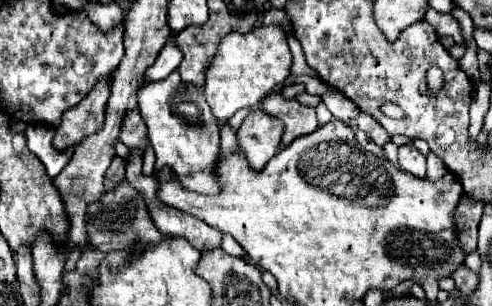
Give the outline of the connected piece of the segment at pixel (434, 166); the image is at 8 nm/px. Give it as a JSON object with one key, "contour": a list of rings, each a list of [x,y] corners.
{"contour":[[[428,153],[428,173],[426,173],[426,177],[430,179],[430,181],[434,181],[434,179],[440,179],[444,173],[446,173],[448,169],[446,169],[446,165],[444,165],[444,161],[440,161],[440,157],[436,157],[436,153]]]}

